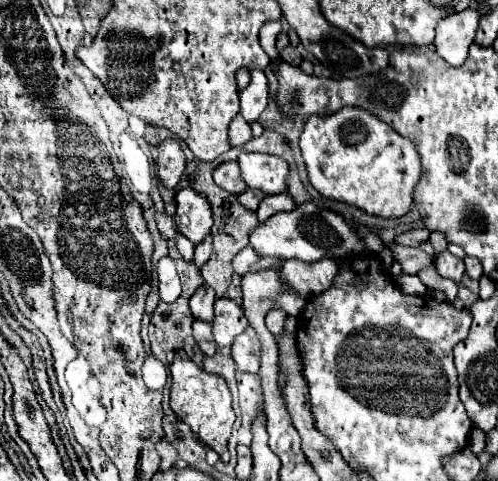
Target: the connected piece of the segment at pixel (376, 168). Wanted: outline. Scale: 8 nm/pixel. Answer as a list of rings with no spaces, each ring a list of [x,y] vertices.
[[[345,107],[333,115],[309,117],[301,133],[299,147],[307,167],[309,183],[323,197],[355,205],[363,209],[365,213],[379,215],[379,217],[403,217],[411,209],[413,189],[421,173],[419,155],[407,137],[401,137],[399,133],[395,133],[387,123],[383,123],[381,119],[375,119],[375,115],[371,115],[369,111],[357,109],[357,107]]]

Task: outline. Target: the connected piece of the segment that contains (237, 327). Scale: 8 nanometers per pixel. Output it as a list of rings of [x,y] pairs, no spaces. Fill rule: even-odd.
[[[221,297],[215,303],[215,319],[211,321],[211,327],[217,347],[227,347],[237,335],[245,331],[247,319],[243,317],[243,309],[235,301]]]

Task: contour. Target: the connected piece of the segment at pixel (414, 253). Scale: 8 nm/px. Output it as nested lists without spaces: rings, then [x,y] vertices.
[[[391,245],[389,247],[395,261],[401,263],[403,273],[411,273],[415,275],[417,271],[421,271],[423,267],[427,267],[431,263],[431,257],[421,249],[421,247],[403,247],[403,245]]]

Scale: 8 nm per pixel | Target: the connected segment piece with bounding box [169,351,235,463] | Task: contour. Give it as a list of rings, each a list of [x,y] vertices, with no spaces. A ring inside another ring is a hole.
[[[177,351],[173,357],[173,363],[169,365],[171,371],[171,409],[173,413],[187,423],[193,433],[199,437],[199,441],[213,451],[219,453],[221,461],[229,461],[229,451],[227,451],[227,441],[231,437],[231,427],[235,421],[235,413],[231,407],[231,393],[227,389],[227,383],[221,375],[207,373],[201,367],[197,367],[191,357],[185,351]]]

